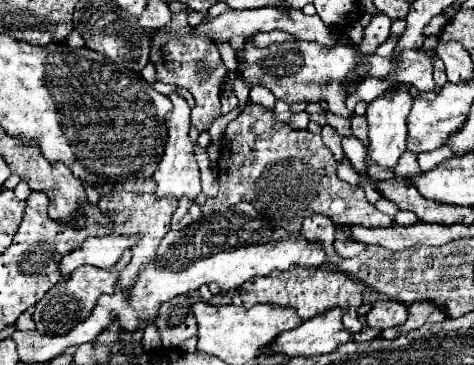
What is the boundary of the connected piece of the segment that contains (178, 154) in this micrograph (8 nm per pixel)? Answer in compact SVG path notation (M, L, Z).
M171 92L167 98L173 102L173 110L165 116L167 142L165 142L163 158L161 158L161 162L159 162L159 166L153 174L153 178L157 182L157 192L155 194L157 196L175 196L175 198L187 196L187 198L195 200L197 194L201 192L201 182L199 182L199 168L197 168L195 154L193 154L193 142L189 140L189 126L191 126L189 114L191 114L191 108L185 102L185 98L179 96L177 92Z

